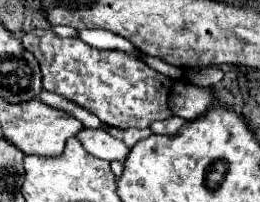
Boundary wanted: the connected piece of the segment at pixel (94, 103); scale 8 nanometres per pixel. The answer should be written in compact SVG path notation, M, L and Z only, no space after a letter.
M32 29L22 37L24 47L38 59L42 71L42 85L46 91L58 93L68 97L70 101L82 105L84 109L92 111L102 123L118 129L144 129L156 119L168 119L172 113L168 109L168 93L172 87L172 79L160 75L158 71L150 69L140 57L130 57L120 51L100 51L86 45L82 39L58 39L50 29Z

